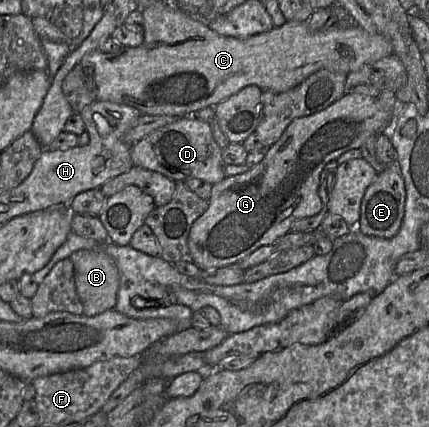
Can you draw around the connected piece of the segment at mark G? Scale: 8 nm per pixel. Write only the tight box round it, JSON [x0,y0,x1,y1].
[188,94,391,270]

